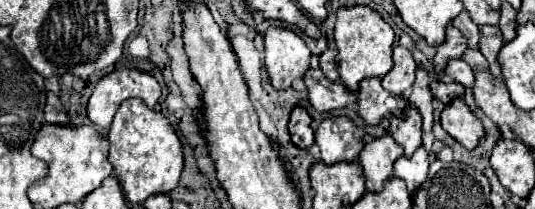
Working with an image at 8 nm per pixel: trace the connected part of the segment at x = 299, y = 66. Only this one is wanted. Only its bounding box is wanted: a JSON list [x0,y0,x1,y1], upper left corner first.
[265,27,311,89]

